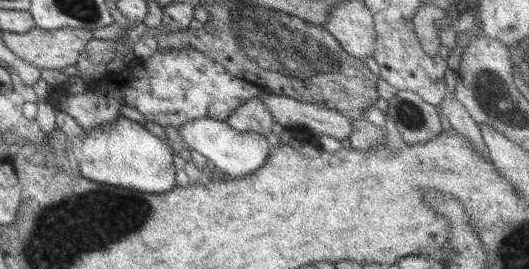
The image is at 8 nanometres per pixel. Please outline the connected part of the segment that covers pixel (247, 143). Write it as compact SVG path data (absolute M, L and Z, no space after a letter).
M198 118L191 122L185 122L179 128L181 138L195 152L200 152L213 162L226 178L237 179L255 172L260 166L265 164L267 157L273 148L269 148L267 137L256 132L239 132L226 121L219 121L211 118Z

